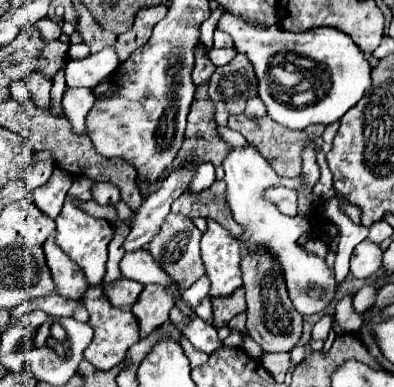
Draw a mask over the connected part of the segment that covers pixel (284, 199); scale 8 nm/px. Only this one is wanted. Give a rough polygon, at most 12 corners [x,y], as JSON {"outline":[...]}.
{"outline":[[271,188],[267,198],[279,212],[299,216],[297,192],[289,188]]}

